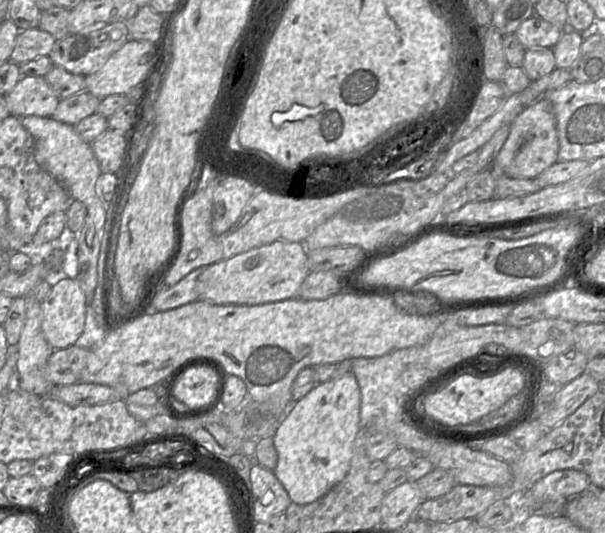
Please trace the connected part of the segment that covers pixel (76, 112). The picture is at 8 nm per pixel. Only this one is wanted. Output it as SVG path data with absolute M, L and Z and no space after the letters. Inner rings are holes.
M84 90L66 99L61 99L52 118L69 125L76 125L82 119L97 112L100 100Z

